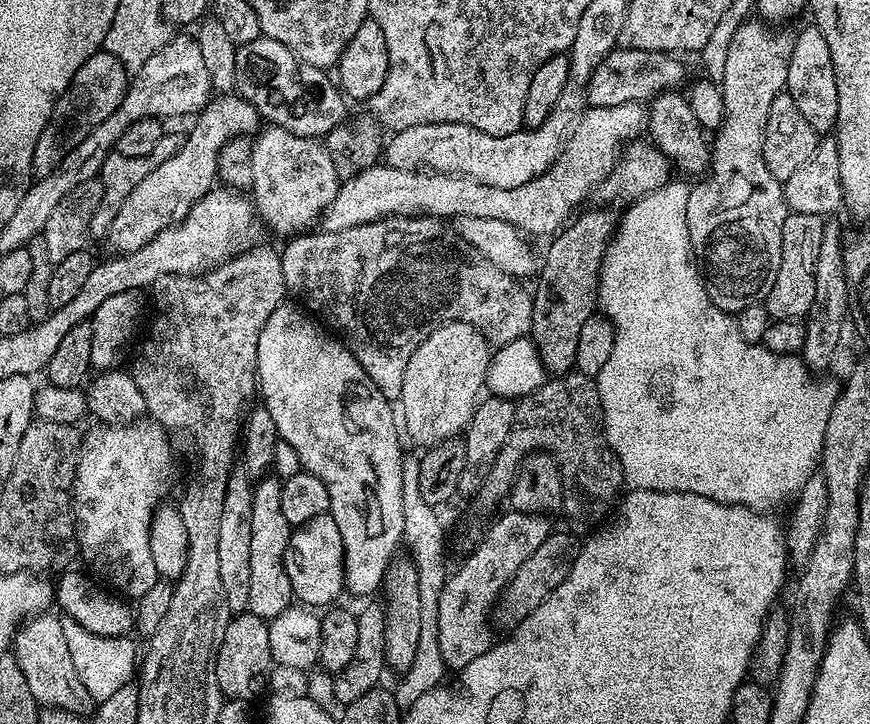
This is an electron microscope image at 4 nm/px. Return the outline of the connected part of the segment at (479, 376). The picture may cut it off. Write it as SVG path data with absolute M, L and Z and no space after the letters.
M449 320L438 325L420 343L418 350L410 354L410 363L406 366L398 408L407 439L409 436L414 443L427 449L459 437L467 429L482 399L489 359L490 345L479 328L465 320Z

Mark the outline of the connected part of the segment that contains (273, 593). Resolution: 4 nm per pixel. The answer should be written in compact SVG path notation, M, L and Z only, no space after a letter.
M276 474L257 479L254 484L254 519L250 538L250 566L248 576L247 611L258 618L271 621L282 614L282 610L293 607L294 597L290 586L290 574L286 574L284 555L290 542L293 525L286 522L282 514L282 480Z

